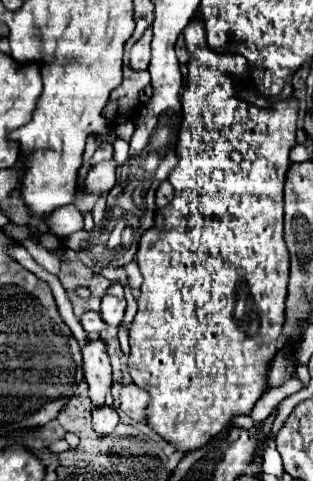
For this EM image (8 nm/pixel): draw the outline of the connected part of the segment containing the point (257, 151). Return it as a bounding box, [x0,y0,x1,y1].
[127,19,297,453]

